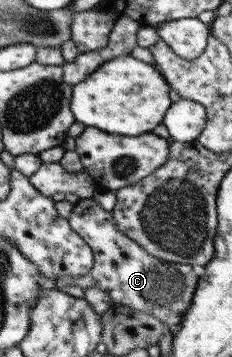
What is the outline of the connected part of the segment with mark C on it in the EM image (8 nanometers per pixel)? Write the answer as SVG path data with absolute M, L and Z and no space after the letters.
M93 197L73 204L68 220L72 230L92 248L94 263L86 275L59 277L56 280L57 289L62 291L67 285L77 285L84 290L97 287L105 291L114 304L150 313L165 324L173 335L178 333L199 282L199 276L192 266L150 255L139 243L120 232L113 213L104 210Z

